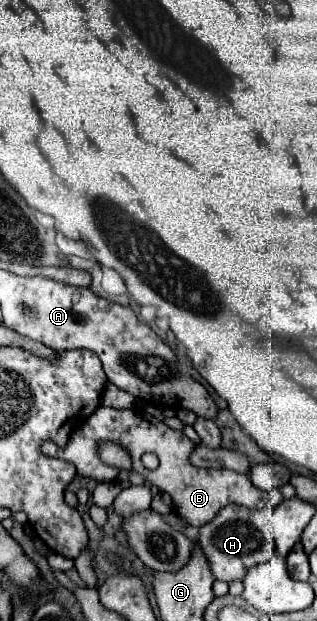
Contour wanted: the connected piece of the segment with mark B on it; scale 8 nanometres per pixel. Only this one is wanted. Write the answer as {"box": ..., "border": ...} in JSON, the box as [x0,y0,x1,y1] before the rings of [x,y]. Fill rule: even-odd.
{"box":[41,406,267,526],"border":[[[99,406],[81,428],[77,428],[65,448],[57,446],[51,440],[45,440],[41,444],[41,454],[51,456],[51,458],[61,458],[67,462],[73,462],[77,466],[77,474],[83,478],[91,478],[97,482],[115,482],[123,478],[123,472],[115,466],[105,464],[99,458],[99,446],[101,442],[115,442],[121,448],[125,448],[131,456],[133,470],[145,476],[149,484],[155,484],[161,492],[167,492],[173,500],[173,510],[183,516],[191,526],[203,526],[211,522],[217,512],[227,506],[227,504],[239,504],[247,508],[265,508],[267,506],[267,492],[261,488],[255,488],[251,480],[245,474],[225,470],[225,468],[195,468],[189,462],[189,454],[193,450],[193,442],[181,432],[169,428],[165,422],[147,416],[139,410],[115,410],[107,406]],[[145,452],[153,452],[159,456],[159,468],[157,470],[147,470],[141,462],[141,456]]]}

